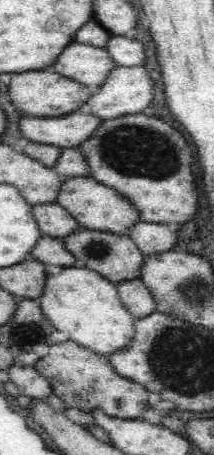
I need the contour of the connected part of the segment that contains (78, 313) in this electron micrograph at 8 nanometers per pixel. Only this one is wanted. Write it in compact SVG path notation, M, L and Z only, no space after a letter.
M59 267L46 273L39 299L40 309L55 329L68 333L68 339L98 355L108 355L126 347L134 337L135 317L116 296L116 284L86 268Z

